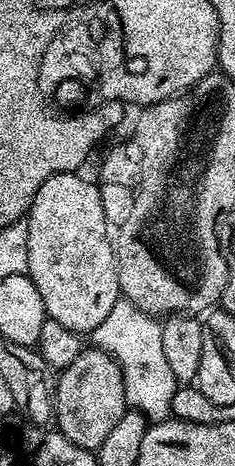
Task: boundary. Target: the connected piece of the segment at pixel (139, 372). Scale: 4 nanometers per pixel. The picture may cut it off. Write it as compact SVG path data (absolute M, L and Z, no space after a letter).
M122 298L112 308L108 317L94 328L93 345L108 353L121 368L127 403L141 412L151 423L169 417L172 395L178 387L172 366L164 355L161 323L153 316L140 311L129 300Z

